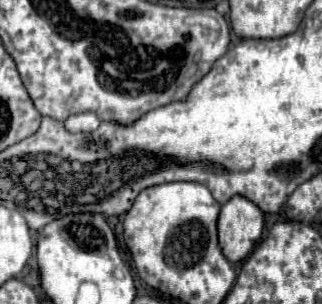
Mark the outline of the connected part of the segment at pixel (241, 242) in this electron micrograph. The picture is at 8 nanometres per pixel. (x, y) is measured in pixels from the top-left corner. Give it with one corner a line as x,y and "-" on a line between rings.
233,196
221,206
219,246
231,264
243,262
263,234
263,212
247,198

